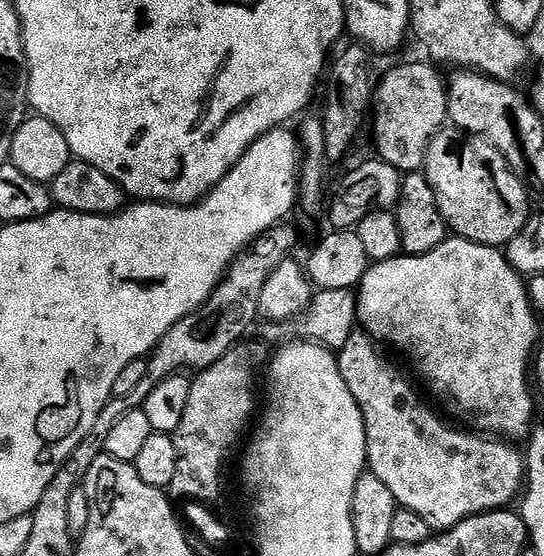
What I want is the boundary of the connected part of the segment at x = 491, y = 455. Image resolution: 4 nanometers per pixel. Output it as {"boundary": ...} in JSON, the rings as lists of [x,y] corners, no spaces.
{"boundary":[[[354,333],[344,347],[337,351],[341,377],[353,393],[353,401],[361,409],[365,421],[365,441],[367,442],[367,467],[370,474],[385,481],[389,493],[393,493],[396,504],[405,509],[413,509],[431,526],[432,532],[447,531],[449,528],[474,515],[486,511],[502,511],[520,498],[525,487],[525,455],[514,442],[490,433],[480,433],[474,429],[458,431],[443,419],[438,419],[419,400],[411,383],[382,355],[374,339],[366,333]]]}

